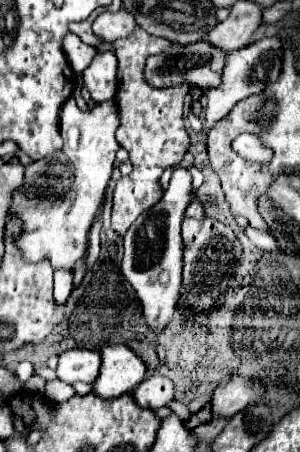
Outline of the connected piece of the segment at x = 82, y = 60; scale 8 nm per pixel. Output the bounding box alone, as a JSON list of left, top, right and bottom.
[62,32,96,70]

